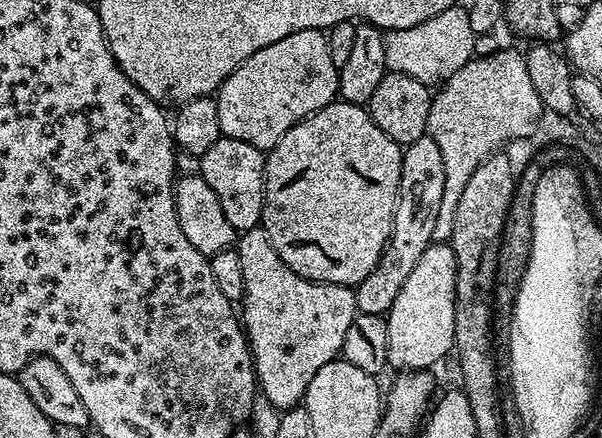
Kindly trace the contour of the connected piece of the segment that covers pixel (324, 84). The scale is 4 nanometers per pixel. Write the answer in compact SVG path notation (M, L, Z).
M318 28L297 30L289 34L289 38L281 38L281 42L273 42L273 46L257 50L257 54L245 58L245 62L241 62L237 70L233 70L229 78L225 78L215 96L217 118L221 118L222 135L237 138L241 142L249 142L249 146L270 150L298 120L312 116L326 104L332 103L338 94L339 69L333 66L333 58L329 58L326 31Z

